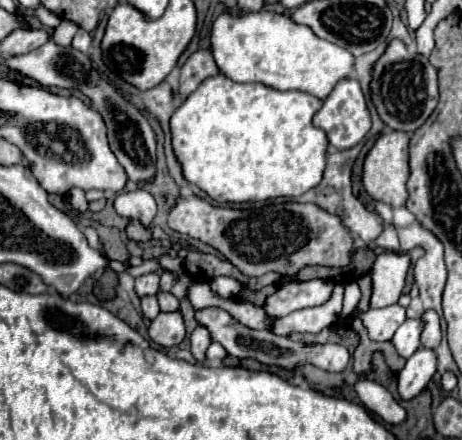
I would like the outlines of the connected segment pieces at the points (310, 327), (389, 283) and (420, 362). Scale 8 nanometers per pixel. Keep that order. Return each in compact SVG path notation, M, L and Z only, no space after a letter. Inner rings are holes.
M336 285L328 303L324 303L320 307L300 309L300 311L294 311L286 317L274 319L272 333L282 335L282 337L288 337L288 335L298 333L298 331L320 333L322 329L326 329L338 321L340 311L342 311L342 293L344 293L344 287Z
M380 253L370 271L374 293L370 307L394 305L406 283L406 273L410 269L410 257L406 253Z
M420 347L406 361L406 367L398 373L398 391L402 399L416 397L436 373L436 355L432 349Z

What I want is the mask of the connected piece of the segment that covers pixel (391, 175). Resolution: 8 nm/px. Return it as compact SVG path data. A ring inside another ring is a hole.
M386 131L384 135L380 135L380 139L374 143L370 153L366 155L364 169L362 169L362 183L364 183L366 193L372 199L384 201L392 207L404 207L406 205L406 201L408 201L406 181L410 177L408 141L410 141L410 135L404 131Z

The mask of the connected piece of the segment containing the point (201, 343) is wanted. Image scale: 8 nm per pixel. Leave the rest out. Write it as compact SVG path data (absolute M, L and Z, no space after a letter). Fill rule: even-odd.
M198 325L198 327L192 331L192 337L190 337L190 339L192 339L192 355L198 359L198 363L202 363L204 357L206 357L206 349L208 349L208 345L212 343L208 327Z

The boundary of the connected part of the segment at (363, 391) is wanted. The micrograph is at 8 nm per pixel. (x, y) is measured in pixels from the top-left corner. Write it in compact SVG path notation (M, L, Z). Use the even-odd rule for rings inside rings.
M360 379L356 383L356 393L366 409L380 415L386 423L402 423L404 421L404 409L398 405L398 401L386 391L382 385Z

